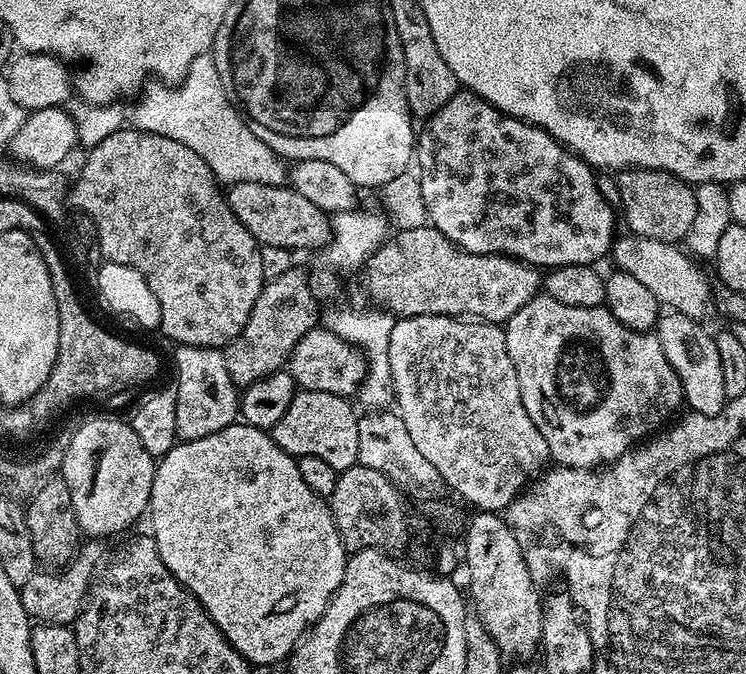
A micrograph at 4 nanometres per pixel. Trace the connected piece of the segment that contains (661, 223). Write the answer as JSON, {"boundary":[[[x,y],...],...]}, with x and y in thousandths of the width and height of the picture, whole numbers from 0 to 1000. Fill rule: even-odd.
{"boundary":[[[838,249],[826,261],[826,270],[832,283],[830,307],[836,312],[834,326],[842,331],[846,349],[901,364],[910,364],[921,352],[936,313],[929,274],[875,249]]]}

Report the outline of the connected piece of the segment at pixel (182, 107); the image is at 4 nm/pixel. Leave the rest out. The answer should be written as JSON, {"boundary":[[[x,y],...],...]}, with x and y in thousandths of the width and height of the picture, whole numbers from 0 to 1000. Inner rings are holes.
{"boundary":[[[283,80],[260,86],[249,116],[235,128],[208,116],[200,117],[182,151],[177,163],[174,160],[176,188],[201,199],[217,199],[217,205],[233,205],[233,211],[255,217],[255,223],[260,223],[260,228],[265,228],[265,234],[282,246],[296,274],[382,272],[382,239],[367,223],[362,223],[362,217],[357,217],[357,211],[351,211],[351,205],[335,193],[335,187],[330,187],[322,162],[308,151],[298,128],[298,116],[292,116]]]}

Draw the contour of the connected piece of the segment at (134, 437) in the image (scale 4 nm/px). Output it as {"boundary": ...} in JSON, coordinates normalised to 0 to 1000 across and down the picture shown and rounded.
{"boundary":[[[134,617],[130,623],[118,623],[98,647],[92,645],[90,654],[91,666],[80,706],[92,727],[103,780],[114,797],[155,795],[169,788],[192,760],[194,764],[200,758],[210,684],[196,668],[196,662],[190,662],[190,654],[185,651],[185,644],[180,644],[170,622],[149,623],[145,617]]]}

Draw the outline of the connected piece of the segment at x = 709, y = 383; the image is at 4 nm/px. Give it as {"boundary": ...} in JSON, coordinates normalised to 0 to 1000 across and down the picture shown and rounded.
{"boundary":[[[895,460],[886,467],[877,496],[885,503],[887,522],[893,525],[903,555],[909,555],[917,580],[916,598],[924,599],[932,616],[956,617],[971,607],[976,586],[968,573],[968,536],[962,531],[958,497],[953,491],[949,494],[944,485],[937,475]]]}

